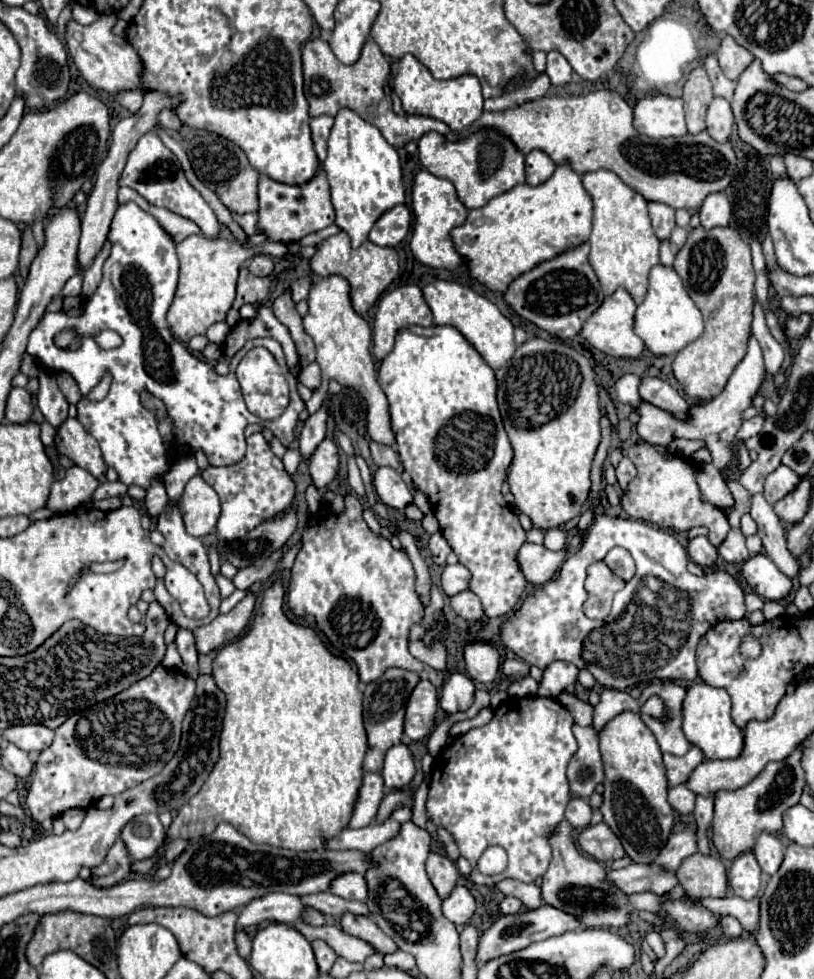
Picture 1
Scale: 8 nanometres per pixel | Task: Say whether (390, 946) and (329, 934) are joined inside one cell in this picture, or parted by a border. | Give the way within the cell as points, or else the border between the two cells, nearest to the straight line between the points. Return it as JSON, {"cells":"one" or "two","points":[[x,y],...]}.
{"cells":"two","points":[[338,925],[347,934],[372,944],[377,949],[377,953]]}

